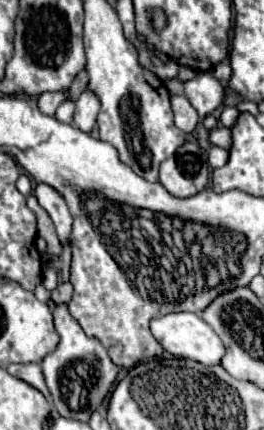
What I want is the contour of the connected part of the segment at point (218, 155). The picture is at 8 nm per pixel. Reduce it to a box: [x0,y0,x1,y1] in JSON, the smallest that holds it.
[209,147,229,167]

